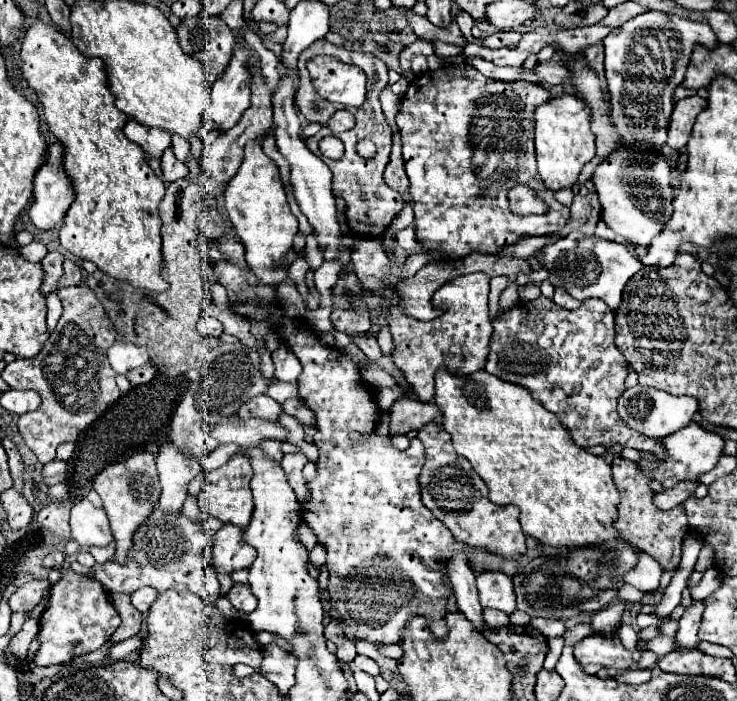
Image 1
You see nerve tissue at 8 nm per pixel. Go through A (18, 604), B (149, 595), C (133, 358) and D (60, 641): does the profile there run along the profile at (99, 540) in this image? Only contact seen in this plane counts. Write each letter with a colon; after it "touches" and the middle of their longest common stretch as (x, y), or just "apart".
A: apart
B: apart
C: apart
D: apart

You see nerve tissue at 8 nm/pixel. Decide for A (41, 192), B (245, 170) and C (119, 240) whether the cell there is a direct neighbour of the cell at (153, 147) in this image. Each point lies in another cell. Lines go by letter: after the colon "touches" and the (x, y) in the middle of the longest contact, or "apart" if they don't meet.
A: apart
B: apart
C: touches (133, 140)

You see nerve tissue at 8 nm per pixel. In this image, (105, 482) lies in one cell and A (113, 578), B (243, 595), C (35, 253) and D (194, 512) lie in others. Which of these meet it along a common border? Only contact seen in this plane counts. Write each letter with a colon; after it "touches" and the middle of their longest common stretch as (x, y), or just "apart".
A: touches (133, 540)
B: apart
C: apart
D: apart

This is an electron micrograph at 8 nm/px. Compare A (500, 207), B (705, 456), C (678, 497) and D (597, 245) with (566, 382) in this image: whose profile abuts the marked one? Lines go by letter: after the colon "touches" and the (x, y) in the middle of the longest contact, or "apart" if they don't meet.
A: apart
B: touches (656, 454)
C: apart
D: touches (600, 299)

